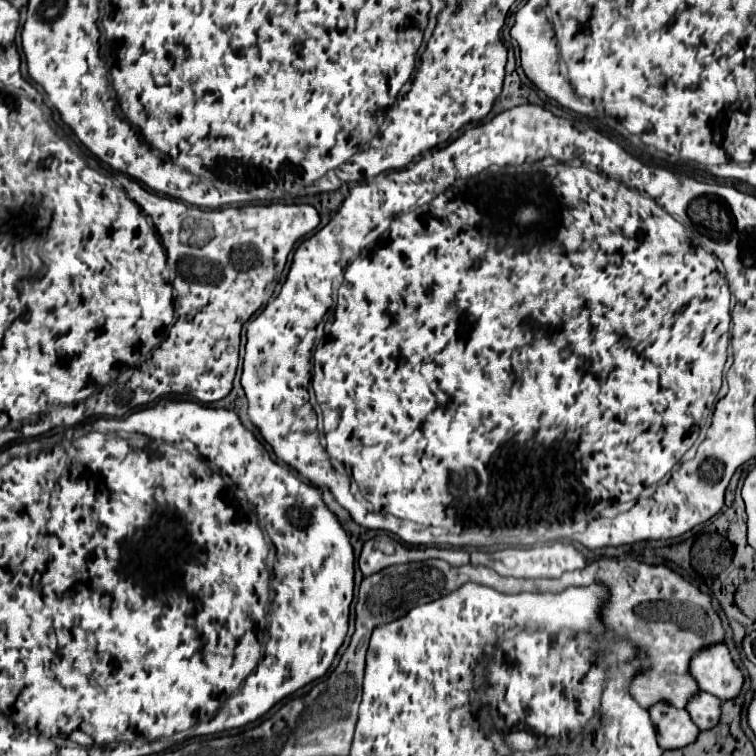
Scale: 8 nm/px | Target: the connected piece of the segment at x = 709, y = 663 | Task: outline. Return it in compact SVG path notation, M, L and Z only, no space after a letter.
M723 644L695 654L691 660L691 672L697 678L701 690L717 696L719 700L735 700L745 682L743 672Z

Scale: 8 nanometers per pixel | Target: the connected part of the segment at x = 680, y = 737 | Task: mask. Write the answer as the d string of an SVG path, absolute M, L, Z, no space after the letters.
M665 702L649 708L651 720L657 726L659 746L665 750L677 750L689 746L689 742L697 740L699 728L689 718L687 710L677 710Z

